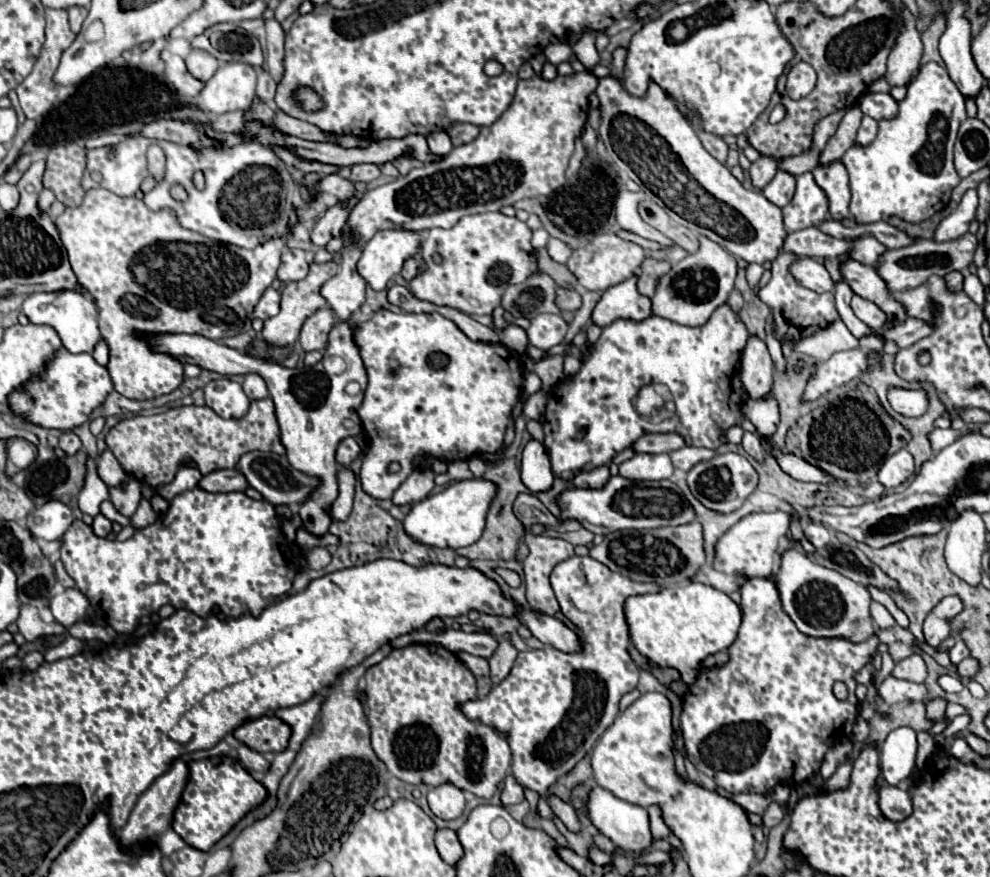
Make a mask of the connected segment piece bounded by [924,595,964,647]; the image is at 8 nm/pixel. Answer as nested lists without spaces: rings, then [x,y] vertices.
[[[948,595],[944,597],[924,619],[924,635],[926,635],[926,643],[938,647],[952,631],[950,621],[962,613],[964,605],[962,599],[958,595]]]

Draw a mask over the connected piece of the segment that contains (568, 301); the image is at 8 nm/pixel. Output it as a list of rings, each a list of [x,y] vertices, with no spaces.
[[[558,289],[558,305],[560,309],[568,309],[568,311],[576,311],[582,305],[582,297],[578,291],[570,291],[570,289]]]

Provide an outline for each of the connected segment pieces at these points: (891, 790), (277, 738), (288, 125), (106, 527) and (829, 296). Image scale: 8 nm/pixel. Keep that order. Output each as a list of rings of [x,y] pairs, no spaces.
[[[882,785],[878,789],[878,795],[880,795],[880,809],[888,819],[902,821],[904,817],[908,817],[908,813],[912,813],[912,801],[908,791],[894,785]]]
[[[258,717],[246,721],[234,731],[234,737],[258,753],[284,751],[290,739],[290,727],[278,717]]]
[[[276,109],[272,123],[274,123],[282,133],[288,133],[288,135],[294,135],[294,137],[300,137],[300,139],[308,139],[308,141],[328,141],[328,133],[316,129],[316,125],[312,125],[312,123],[294,119],[294,117],[286,115],[286,113],[280,111],[280,109]]]
[[[96,515],[94,517],[94,523],[92,523],[92,531],[98,537],[106,537],[112,531],[112,523],[104,515]]]
[[[780,253],[771,263],[770,281],[758,291],[760,301],[770,307],[774,337],[788,345],[794,345],[796,341],[802,341],[814,335],[816,331],[826,329],[834,321],[840,321],[840,315],[834,305],[834,293],[814,293],[812,289],[802,287],[792,277],[789,268],[797,259],[798,256],[793,253]]]

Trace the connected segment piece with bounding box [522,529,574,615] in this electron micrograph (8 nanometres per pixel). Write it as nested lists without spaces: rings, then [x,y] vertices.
[[[526,529],[524,543],[530,549],[528,557],[522,561],[524,567],[524,581],[526,581],[526,599],[528,605],[540,609],[546,615],[554,615],[560,611],[560,605],[554,599],[554,591],[550,587],[550,573],[554,565],[566,561],[574,555],[574,547],[558,537],[548,535],[534,535]]]

